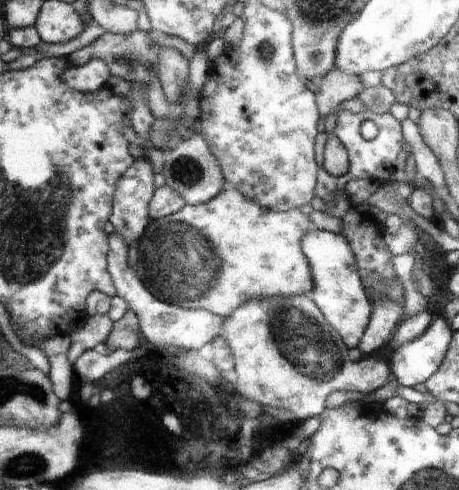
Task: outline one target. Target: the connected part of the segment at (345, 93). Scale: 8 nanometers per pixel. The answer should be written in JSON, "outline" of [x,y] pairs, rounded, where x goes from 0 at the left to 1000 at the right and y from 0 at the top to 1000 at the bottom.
{"outline":[[[725,137],[721,147],[708,151],[708,159],[691,171],[695,184],[686,190],[697,249],[717,233],[734,233],[741,212],[782,196],[782,188],[795,180],[780,155],[743,149],[743,143]]]}

